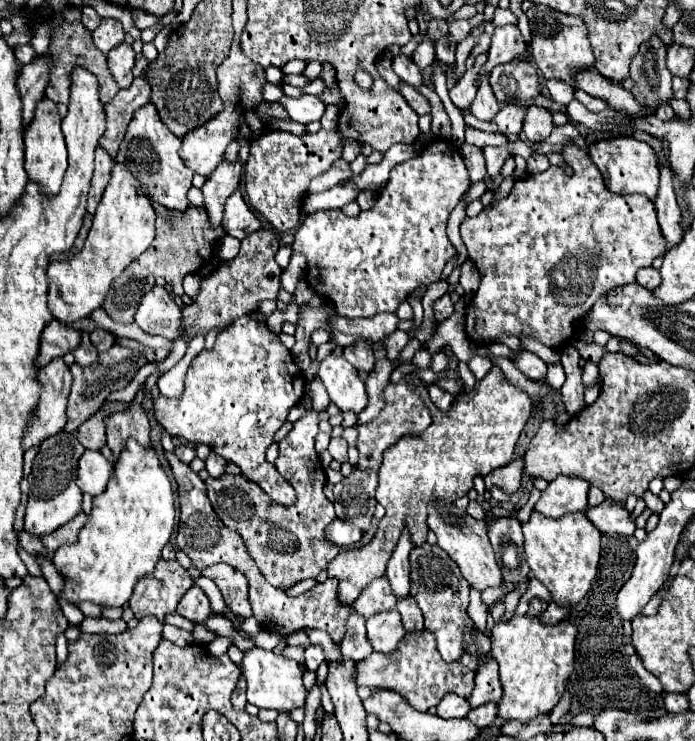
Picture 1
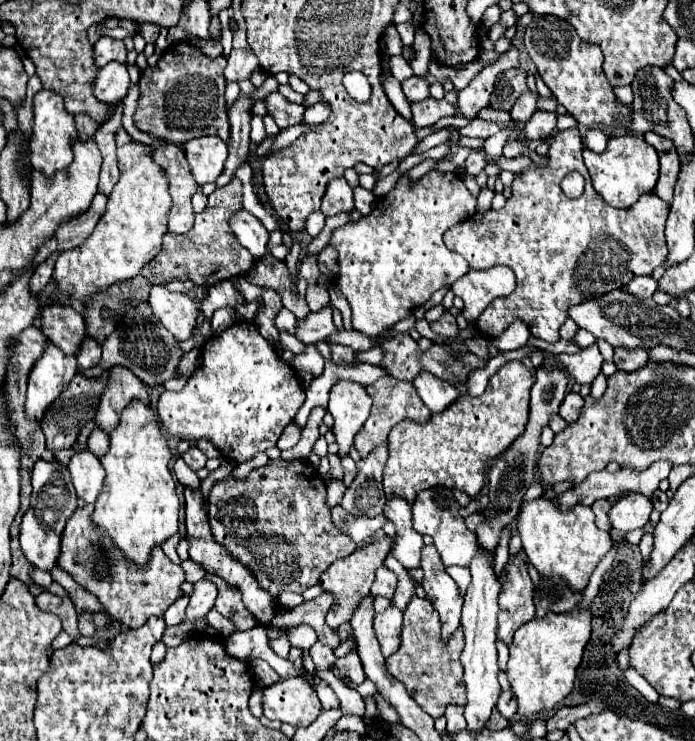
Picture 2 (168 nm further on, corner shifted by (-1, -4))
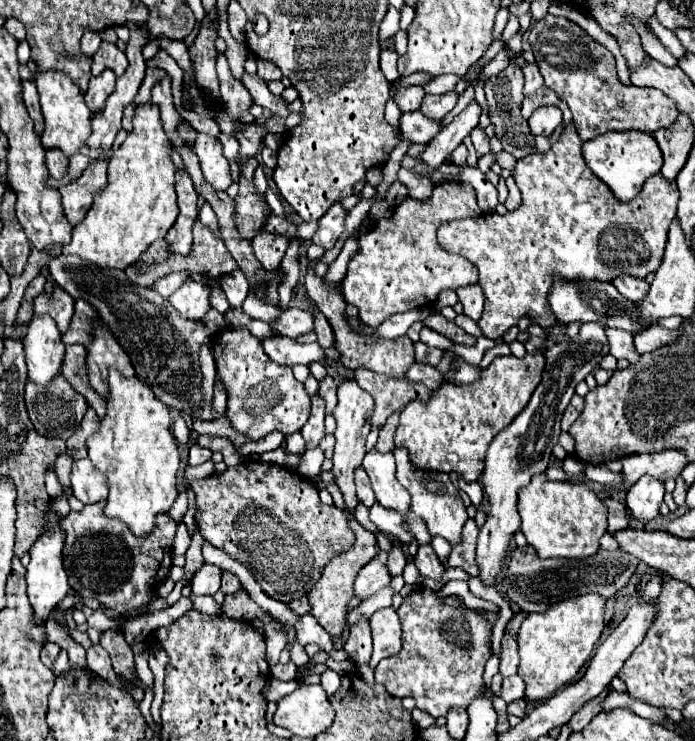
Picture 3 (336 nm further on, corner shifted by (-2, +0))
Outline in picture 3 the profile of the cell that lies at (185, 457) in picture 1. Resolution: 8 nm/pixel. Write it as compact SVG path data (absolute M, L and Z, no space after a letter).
M194 444L194 446L190 448L190 458L188 458L188 464L190 464L190 466L200 466L200 464L204 464L206 460L210 460L210 456L212 456L212 450L202 448L202 446Z

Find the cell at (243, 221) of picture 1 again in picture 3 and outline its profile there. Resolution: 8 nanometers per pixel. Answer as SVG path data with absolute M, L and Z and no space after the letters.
M260 228L256 232L256 236L252 238L252 250L258 258L258 262L266 268L266 270L276 270L280 266L280 260L286 254L288 248L288 238L284 236L276 236L272 232L266 232L264 228Z

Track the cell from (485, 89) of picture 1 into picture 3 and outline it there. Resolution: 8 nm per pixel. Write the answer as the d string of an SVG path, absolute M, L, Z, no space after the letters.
M476 126L476 128L470 132L470 138L472 138L472 144L474 144L478 156L484 156L484 154L490 152L490 138L486 136L486 132L484 132L482 128Z

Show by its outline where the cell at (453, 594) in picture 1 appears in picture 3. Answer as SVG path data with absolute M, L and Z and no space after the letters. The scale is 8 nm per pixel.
M420 546L418 552L416 552L416 568L424 574L424 576L430 576L434 578L436 582L442 580L444 572L446 572L446 566L438 560L438 556L434 554L432 546Z

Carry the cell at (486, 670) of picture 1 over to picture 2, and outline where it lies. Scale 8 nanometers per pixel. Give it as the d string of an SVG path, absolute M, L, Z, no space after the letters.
M511 690L503 692L499 696L499 702L497 702L497 710L501 713L503 717L510 720L517 713L518 703L514 694L511 694Z

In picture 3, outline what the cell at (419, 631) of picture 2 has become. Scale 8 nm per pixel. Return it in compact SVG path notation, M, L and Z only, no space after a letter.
M420 586L416 592L404 598L402 606L398 608L398 616L402 622L402 650L396 656L388 656L380 660L376 666L376 682L382 684L392 696L410 696L416 700L416 706L428 712L432 718L446 716L450 708L466 708L472 698L482 692L484 680L484 664L488 660L488 646L490 646L490 624L470 608L450 608L446 606L430 588Z

